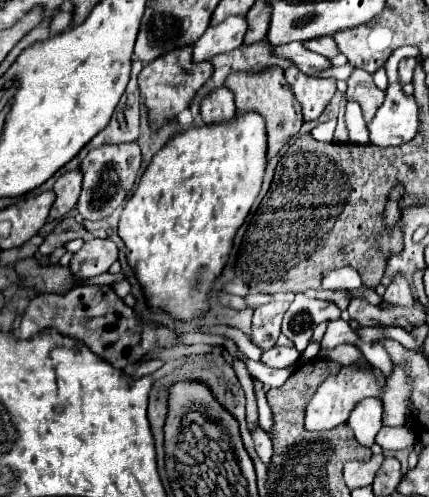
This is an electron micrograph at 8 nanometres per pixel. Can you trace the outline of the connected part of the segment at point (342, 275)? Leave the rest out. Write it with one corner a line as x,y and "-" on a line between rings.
338,268
322,274
322,288
356,290
356,288
362,288
362,280
354,268

